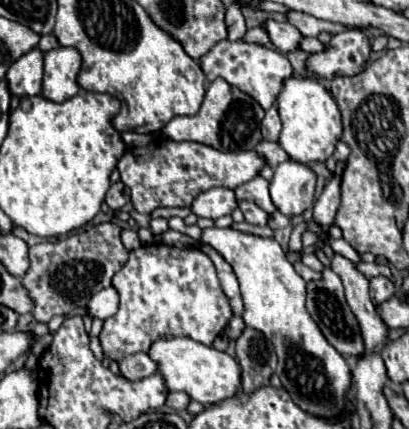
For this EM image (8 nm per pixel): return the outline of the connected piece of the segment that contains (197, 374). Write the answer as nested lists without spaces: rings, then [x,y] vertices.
[[[161,338],[153,342],[153,346],[149,348],[149,356],[159,364],[159,372],[165,376],[165,384],[171,392],[185,390],[193,400],[201,402],[203,406],[233,398],[241,388],[239,362],[227,352],[215,350],[213,346],[205,346],[191,338]]]

